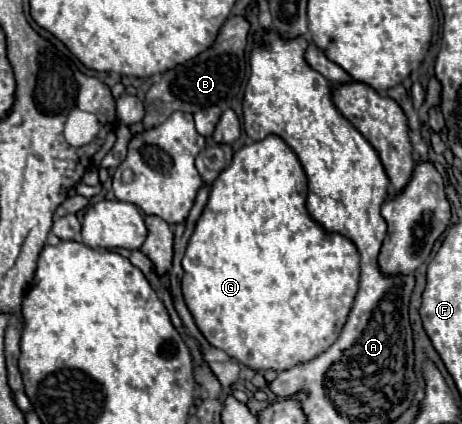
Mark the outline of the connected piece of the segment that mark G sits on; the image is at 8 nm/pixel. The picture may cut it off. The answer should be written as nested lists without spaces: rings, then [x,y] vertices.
[[[276,134],[266,136],[260,142],[252,142],[248,146],[242,146],[238,152],[234,152],[234,158],[230,162],[230,166],[220,172],[220,176],[214,180],[212,188],[210,188],[210,196],[208,202],[196,222],[194,234],[188,242],[186,248],[186,260],[184,260],[184,278],[182,278],[182,294],[184,300],[188,304],[188,310],[192,312],[200,332],[206,336],[206,340],[214,346],[220,348],[224,352],[228,352],[230,356],[234,356],[236,360],[240,360],[242,364],[254,368],[254,370],[286,370],[292,368],[294,364],[312,360],[314,356],[322,354],[326,348],[330,348],[338,334],[342,332],[342,326],[348,318],[350,306],[354,302],[354,296],[358,292],[358,278],[360,278],[360,258],[358,258],[358,250],[354,246],[354,242],[342,234],[336,232],[328,232],[326,228],[322,228],[306,210],[306,194],[308,194],[308,184],[306,184],[306,174],[296,158],[296,154],[290,150],[290,146]]]

